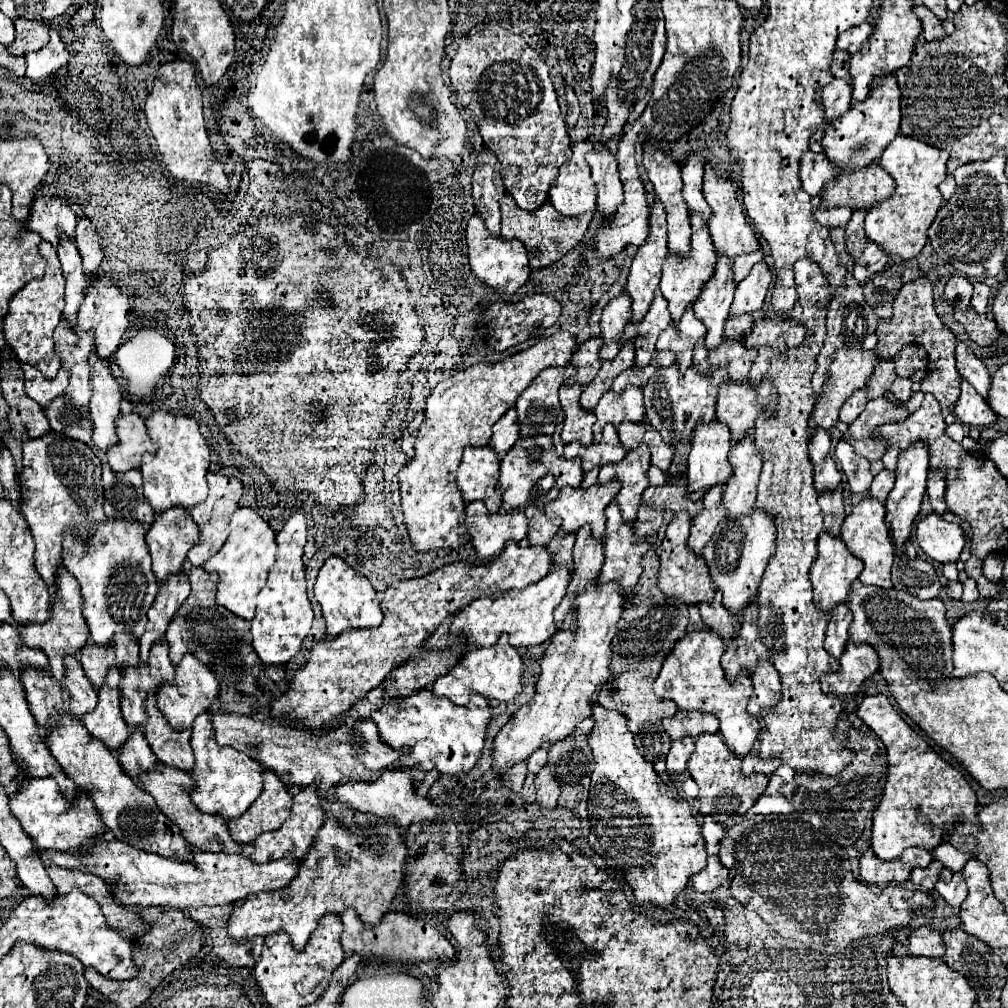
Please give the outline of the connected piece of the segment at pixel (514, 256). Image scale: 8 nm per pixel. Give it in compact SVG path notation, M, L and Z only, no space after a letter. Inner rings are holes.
M473 216L467 224L467 246L469 246L471 272L485 286L491 286L491 288L507 292L507 294L515 294L529 280L531 270L529 270L529 260L527 260L525 246L519 240L509 240L507 242L503 238L491 236L479 216Z

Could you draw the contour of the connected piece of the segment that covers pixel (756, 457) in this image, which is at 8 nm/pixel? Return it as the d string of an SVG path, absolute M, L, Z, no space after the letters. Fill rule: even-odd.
M749 436L749 440L741 440L741 444L735 444L731 448L729 462L733 466L733 476L725 484L721 506L727 508L729 518L737 520L739 516L747 516L755 508L761 454L753 448L753 436Z

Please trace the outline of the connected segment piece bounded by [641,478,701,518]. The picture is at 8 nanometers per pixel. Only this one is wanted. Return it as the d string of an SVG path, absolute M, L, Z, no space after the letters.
M681 478L679 484L675 486L659 486L659 488L647 488L643 492L641 504L651 506L651 508L661 508L663 512L671 510L673 514L679 512L689 512L691 518L701 512L701 502L693 502L687 498L687 488L685 488L685 478Z

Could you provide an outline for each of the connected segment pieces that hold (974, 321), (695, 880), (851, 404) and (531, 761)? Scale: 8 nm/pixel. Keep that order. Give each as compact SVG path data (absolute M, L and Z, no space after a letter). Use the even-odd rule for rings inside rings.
M969 308L965 312L957 310L955 320L959 324L963 324L969 338L979 346L989 346L993 340L999 338L999 328L997 328L995 320L989 316L981 316L981 314L973 312L973 308Z
M717 856L707 860L707 868L691 877L691 883L697 892L713 892L727 880L727 868L719 862Z
M859 388L853 392L853 396L843 404L841 408L841 422L845 424L851 424L863 410L865 410L865 404L867 404L867 388Z
M543 746L543 748L539 748L539 750L535 750L529 758L527 758L527 766L529 766L529 772L531 774L537 774L543 766L545 766L545 762L547 762L547 748Z

